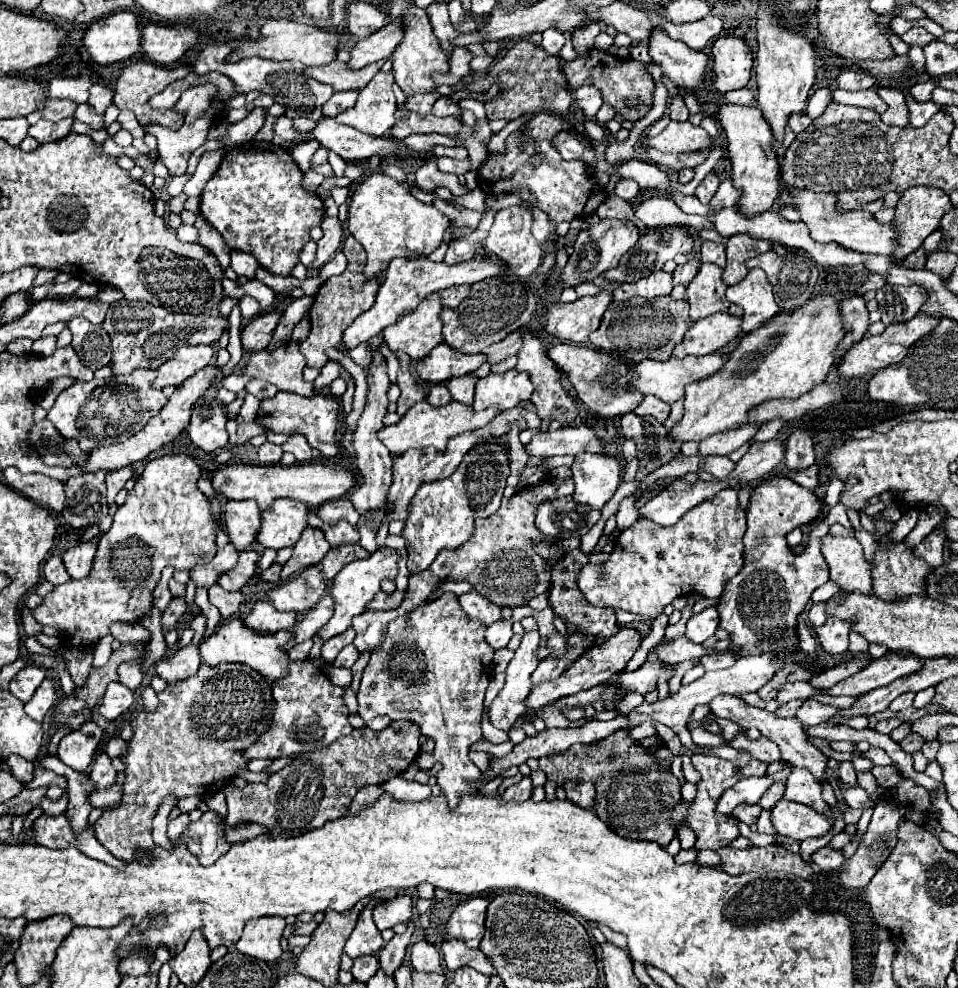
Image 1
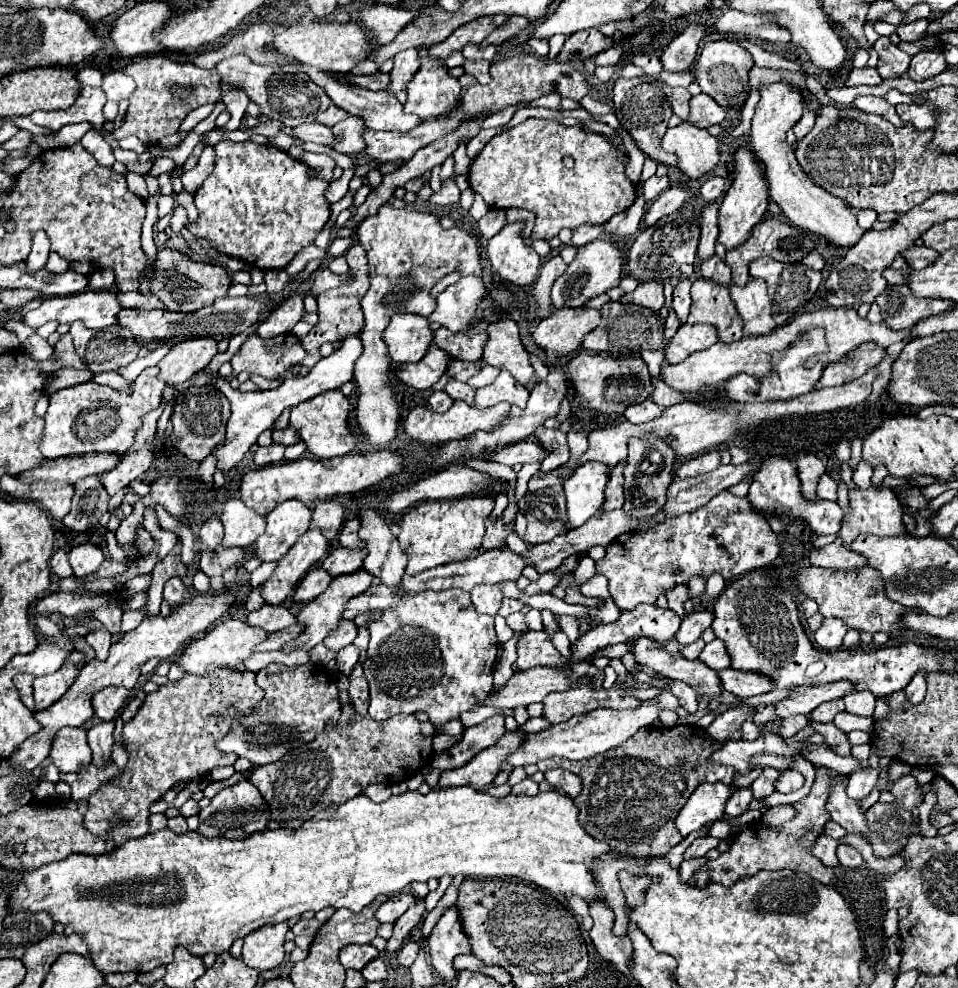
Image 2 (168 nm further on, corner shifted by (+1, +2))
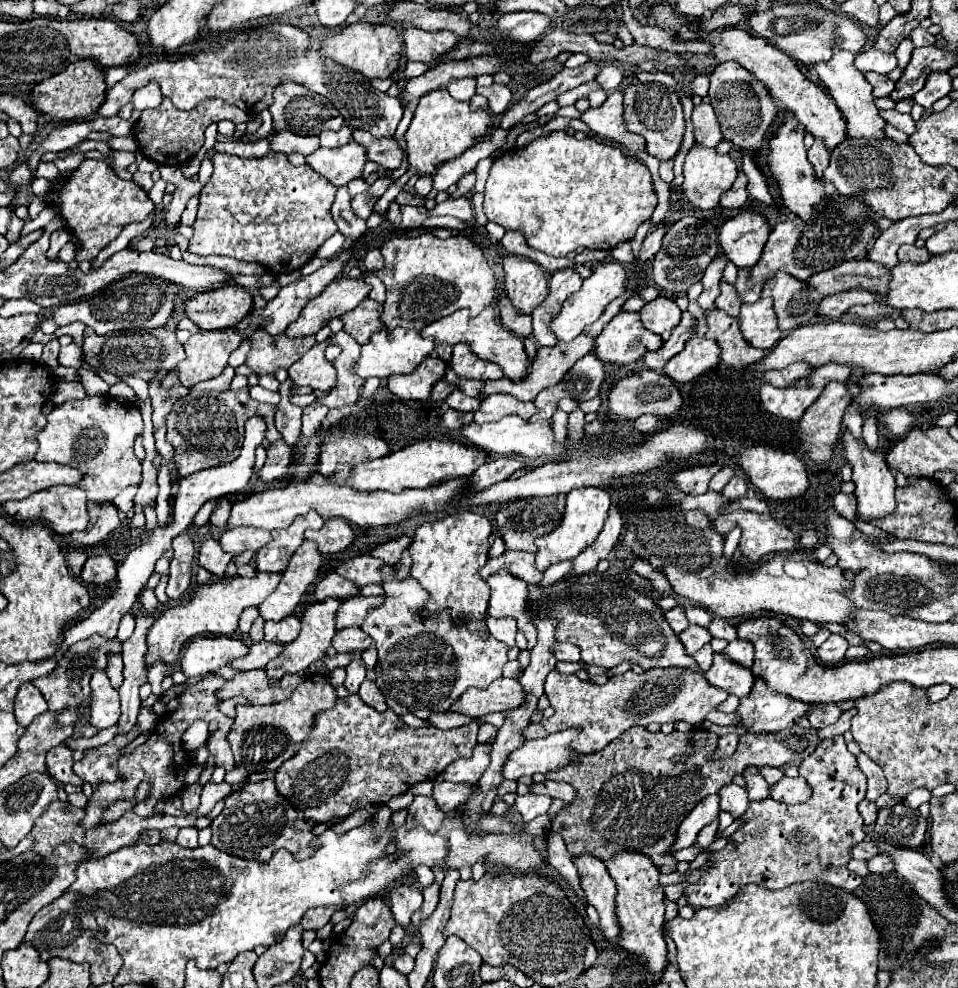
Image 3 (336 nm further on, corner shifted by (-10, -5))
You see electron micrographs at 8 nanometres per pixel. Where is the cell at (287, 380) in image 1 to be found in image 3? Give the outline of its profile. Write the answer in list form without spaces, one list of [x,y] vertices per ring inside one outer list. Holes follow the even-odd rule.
[[[258,329],[250,341],[252,349],[248,353],[246,365],[256,375],[272,375],[276,369],[288,369],[316,343],[314,335],[306,337],[288,337],[286,333],[270,335],[264,329]]]

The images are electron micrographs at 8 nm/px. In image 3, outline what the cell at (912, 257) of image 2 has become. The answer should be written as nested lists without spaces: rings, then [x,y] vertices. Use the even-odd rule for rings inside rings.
[[[902,245],[900,249],[898,249],[898,259],[902,261],[902,263],[906,263],[906,261],[912,261],[912,263],[922,263],[922,261],[926,261],[930,255],[928,255],[928,251],[926,249],[918,249],[918,247],[914,247],[914,245]]]

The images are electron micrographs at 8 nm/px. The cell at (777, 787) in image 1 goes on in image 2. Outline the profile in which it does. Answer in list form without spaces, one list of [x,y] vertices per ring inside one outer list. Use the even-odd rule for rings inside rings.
[[[763,768],[763,774],[751,784],[751,792],[757,800],[767,798],[775,792],[775,780],[779,778],[779,770],[777,768]]]

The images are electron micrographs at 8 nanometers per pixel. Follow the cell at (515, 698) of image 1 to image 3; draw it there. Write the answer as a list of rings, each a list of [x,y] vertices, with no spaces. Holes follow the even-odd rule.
[[[492,743],[476,745],[474,755],[470,759],[458,759],[458,763],[452,763],[452,767],[442,773],[442,779],[474,787],[490,763],[490,747]]]

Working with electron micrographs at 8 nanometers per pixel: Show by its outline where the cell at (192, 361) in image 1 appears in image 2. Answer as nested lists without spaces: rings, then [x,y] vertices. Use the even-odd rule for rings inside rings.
[[[213,338],[185,340],[169,350],[169,354],[159,360],[159,378],[165,384],[179,386],[193,374],[203,370],[209,360],[217,354],[217,342]]]

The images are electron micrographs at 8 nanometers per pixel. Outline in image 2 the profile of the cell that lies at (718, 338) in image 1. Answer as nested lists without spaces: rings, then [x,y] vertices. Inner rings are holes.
[[[681,324],[665,350],[665,362],[683,362],[691,352],[705,350],[719,342],[719,334],[711,324]]]

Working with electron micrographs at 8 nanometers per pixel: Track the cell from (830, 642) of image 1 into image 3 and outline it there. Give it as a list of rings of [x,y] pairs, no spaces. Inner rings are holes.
[[[830,635],[816,651],[816,657],[820,663],[824,663],[826,667],[838,667],[836,663],[844,661],[844,653],[848,649],[848,641],[840,635]]]

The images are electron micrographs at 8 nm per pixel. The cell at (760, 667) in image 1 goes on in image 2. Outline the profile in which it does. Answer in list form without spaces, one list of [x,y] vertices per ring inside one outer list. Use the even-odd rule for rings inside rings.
[[[663,692],[657,698],[641,700],[637,704],[637,708],[633,708],[633,710],[615,710],[615,708],[591,710],[591,712],[579,714],[579,716],[567,720],[567,722],[553,724],[551,728],[547,728],[543,732],[529,734],[527,740],[521,744],[521,748],[507,758],[507,762],[511,766],[527,766],[527,764],[537,764],[539,760],[545,760],[545,758],[551,758],[551,756],[563,756],[563,758],[569,758],[569,760],[591,758],[595,754],[603,754],[607,750],[623,744],[639,728],[651,726],[653,722],[659,720],[659,714],[663,710],[677,710],[679,706],[681,706],[681,702],[675,694]]]

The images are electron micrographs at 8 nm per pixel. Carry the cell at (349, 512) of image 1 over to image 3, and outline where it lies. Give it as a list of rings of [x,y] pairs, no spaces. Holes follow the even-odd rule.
[[[330,519],[330,521],[324,521],[322,529],[310,531],[306,539],[314,541],[322,555],[332,555],[346,549],[352,543],[354,533],[344,519]]]

